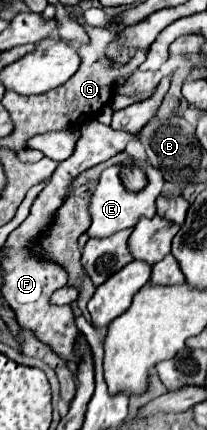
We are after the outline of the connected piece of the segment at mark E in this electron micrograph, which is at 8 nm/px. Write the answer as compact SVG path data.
M143 162L143 170L147 174L147 188L143 192L125 192L121 180L119 180L119 168L121 166L109 166L101 172L99 176L99 184L95 186L91 200L89 200L89 214L91 214L91 226L87 230L87 234L91 238L107 238L119 230L125 228L133 228L139 218L151 218L155 216L155 198L161 194L163 190L163 174L159 170L155 170L149 162Z

